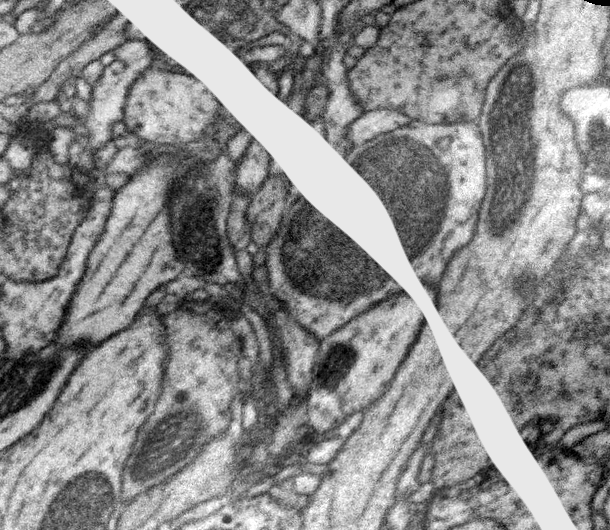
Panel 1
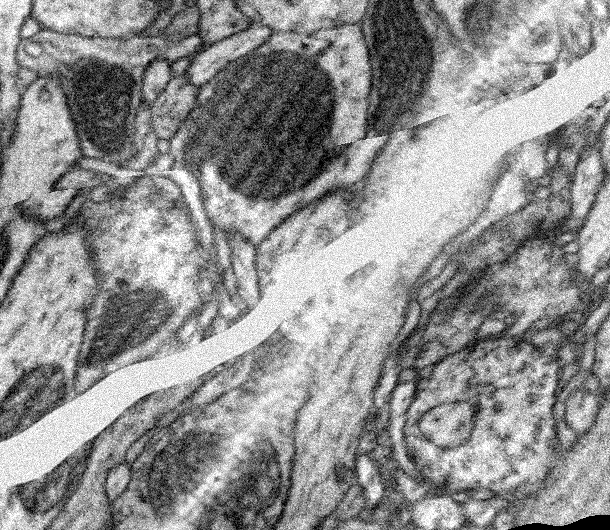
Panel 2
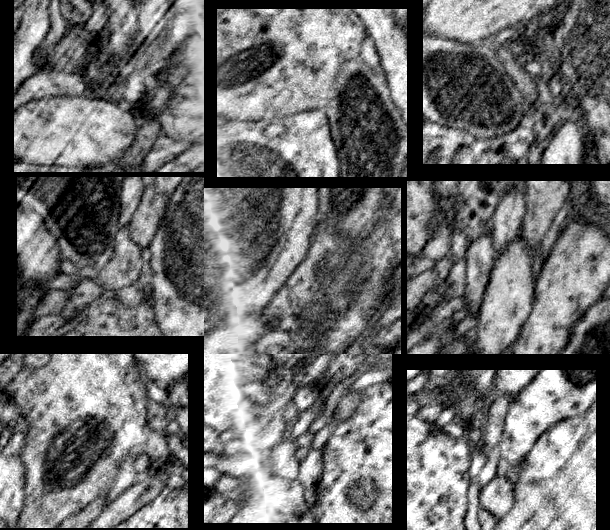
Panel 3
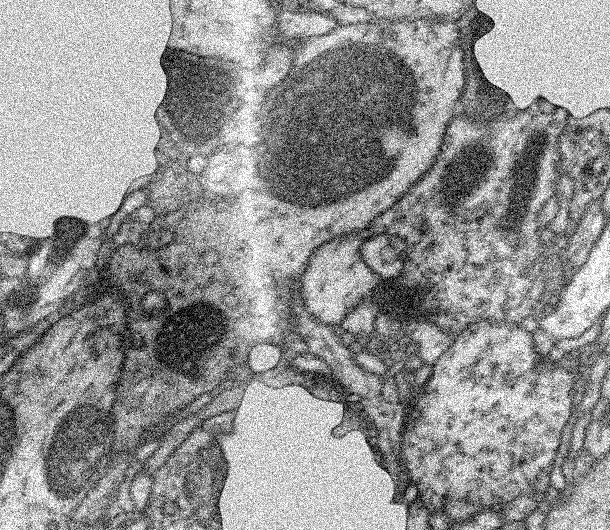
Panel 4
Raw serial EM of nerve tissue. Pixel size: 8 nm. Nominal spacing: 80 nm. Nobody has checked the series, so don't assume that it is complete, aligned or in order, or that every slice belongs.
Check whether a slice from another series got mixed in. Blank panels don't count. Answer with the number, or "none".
none

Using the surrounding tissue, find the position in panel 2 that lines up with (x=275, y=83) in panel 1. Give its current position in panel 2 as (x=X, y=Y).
(x=150, y=0)

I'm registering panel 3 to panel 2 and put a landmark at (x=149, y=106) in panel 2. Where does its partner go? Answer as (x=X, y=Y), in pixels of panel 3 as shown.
(x=126, y=212)

